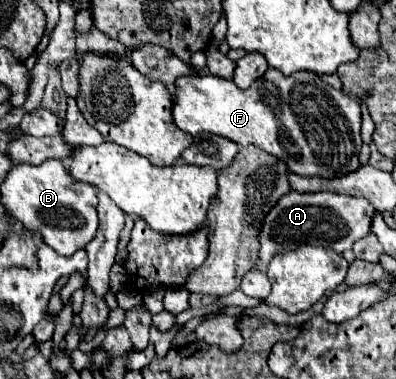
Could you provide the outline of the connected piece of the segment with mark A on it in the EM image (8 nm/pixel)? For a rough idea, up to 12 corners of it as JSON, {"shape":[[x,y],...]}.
{"shape":[[289,191],[265,215],[255,269],[301,245],[337,253],[375,209],[339,193]]}

